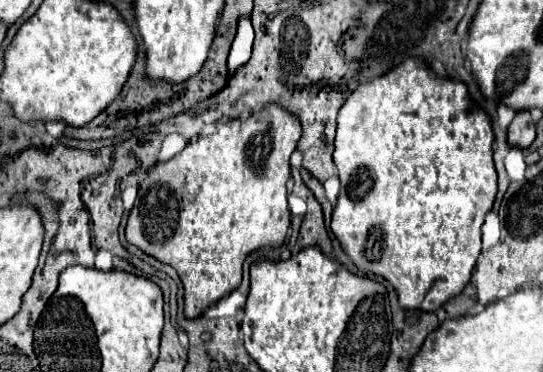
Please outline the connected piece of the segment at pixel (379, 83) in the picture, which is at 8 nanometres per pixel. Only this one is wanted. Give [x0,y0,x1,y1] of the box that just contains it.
[331,58,497,312]

